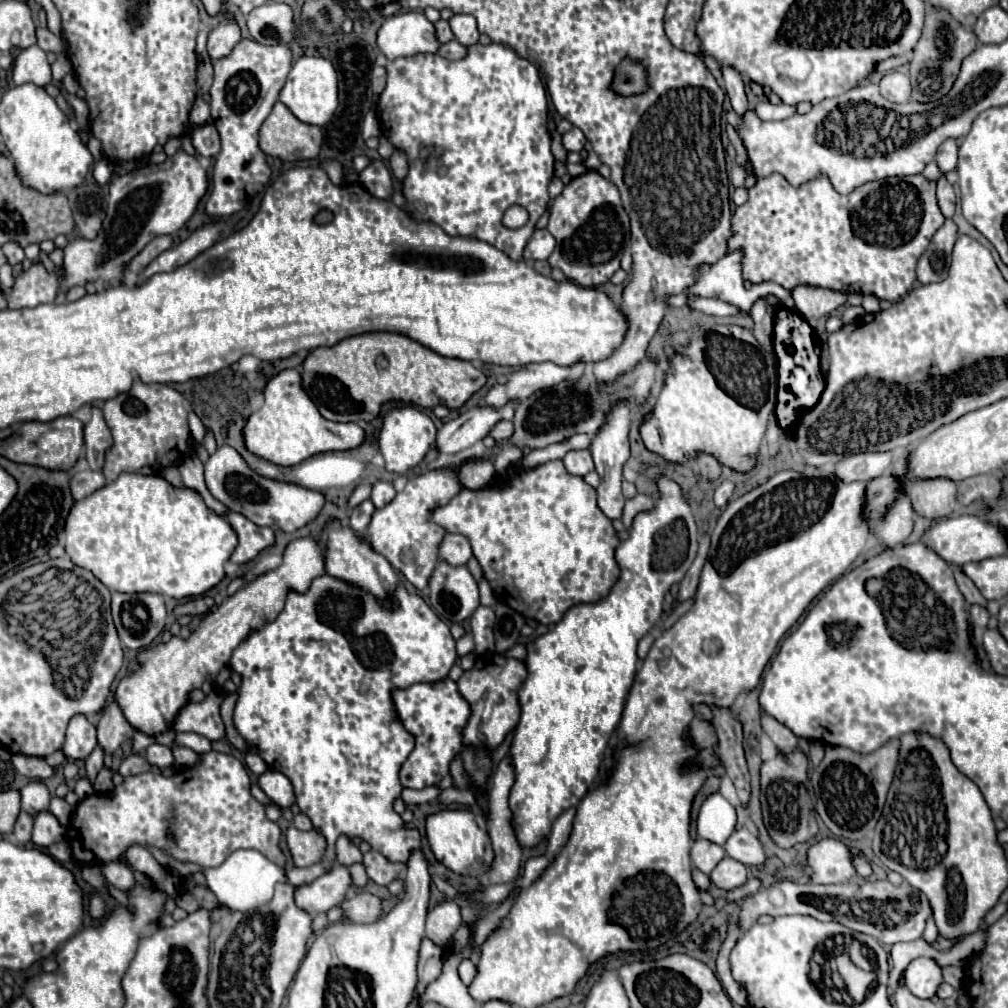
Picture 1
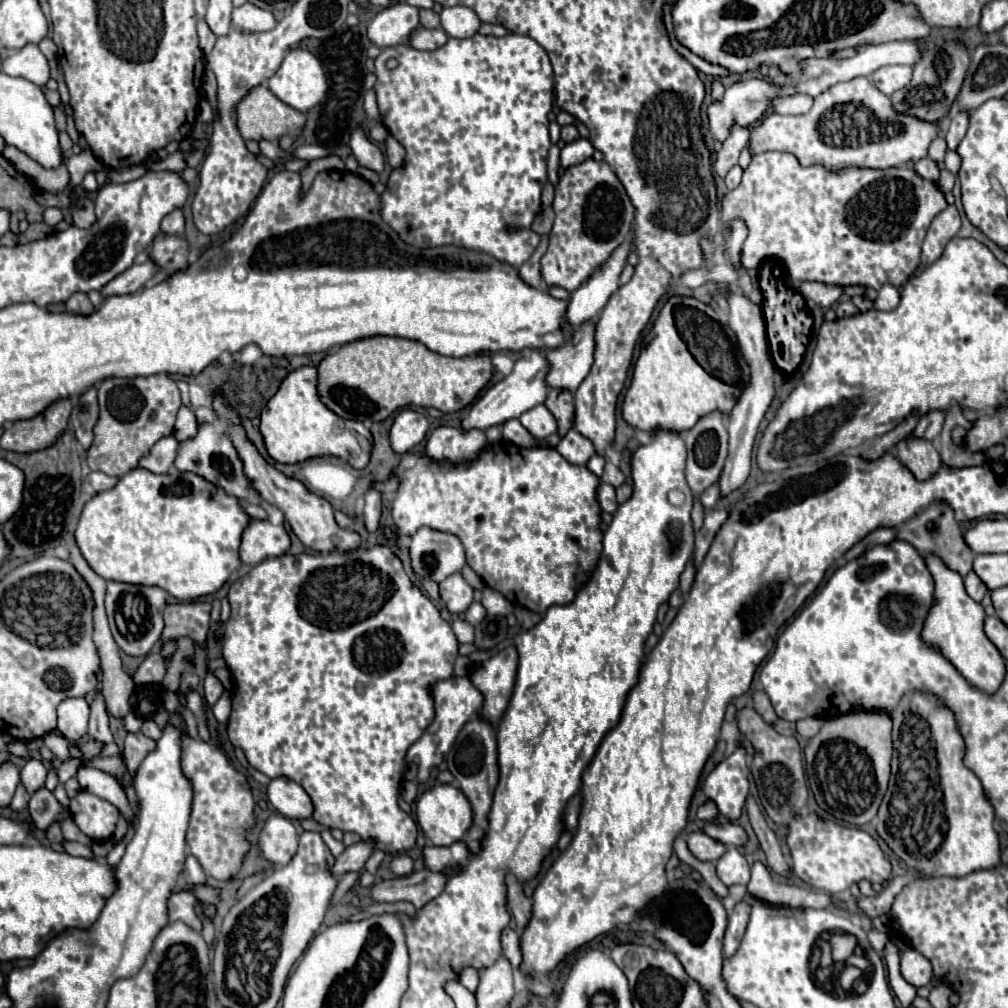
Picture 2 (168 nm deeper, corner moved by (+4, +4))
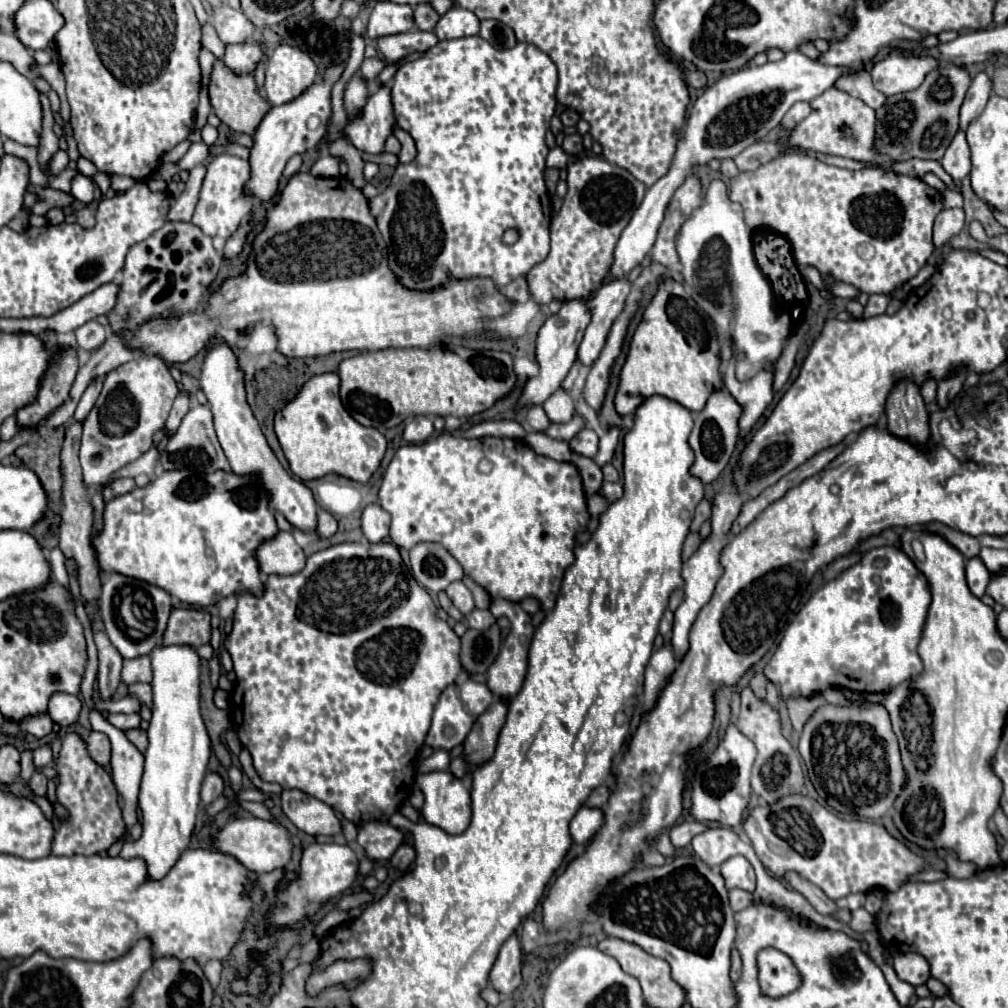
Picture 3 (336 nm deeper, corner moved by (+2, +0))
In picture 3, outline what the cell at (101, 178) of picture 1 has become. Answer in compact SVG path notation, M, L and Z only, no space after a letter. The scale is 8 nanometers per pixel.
M79 172L71 180L71 196L83 204L89 204L93 200L93 188L95 188L93 180Z

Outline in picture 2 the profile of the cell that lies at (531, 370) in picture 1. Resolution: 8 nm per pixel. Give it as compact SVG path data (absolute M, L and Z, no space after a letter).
M585 322L575 330L571 340L559 350L547 350L545 358L549 362L549 372L545 382L549 388L575 390L587 376L593 364L593 326Z

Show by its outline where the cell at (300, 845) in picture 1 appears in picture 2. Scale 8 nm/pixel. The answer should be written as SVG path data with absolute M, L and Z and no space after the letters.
M271 816L259 834L261 854L277 866L289 864L297 854L297 830L285 816Z

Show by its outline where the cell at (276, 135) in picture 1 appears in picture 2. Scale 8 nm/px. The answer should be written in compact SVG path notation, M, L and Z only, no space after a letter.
M267 84L253 88L251 94L243 102L239 102L239 106L237 106L237 128L245 140L255 140L255 142L269 140L269 142L277 142L283 150L289 150L301 138L305 124L307 124L305 114L283 104L267 88Z

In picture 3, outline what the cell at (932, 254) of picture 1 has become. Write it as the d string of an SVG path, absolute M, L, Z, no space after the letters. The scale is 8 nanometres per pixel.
M963 208L941 210L937 214L937 218L935 218L935 228L933 228L935 248L941 248L951 236L959 234L963 226L965 226L965 212L963 212Z

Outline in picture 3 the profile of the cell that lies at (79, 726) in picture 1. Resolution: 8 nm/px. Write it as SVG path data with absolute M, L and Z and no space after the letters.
M55 692L49 698L49 706L47 706L47 714L51 716L53 722L57 722L59 726L69 726L77 720L81 710L81 702L77 696L71 694L63 694L63 692Z

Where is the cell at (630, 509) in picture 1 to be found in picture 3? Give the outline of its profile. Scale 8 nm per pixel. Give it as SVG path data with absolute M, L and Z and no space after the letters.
M603 482L603 486L599 488L599 494L605 496L609 502L615 502L623 496L623 486L619 482Z

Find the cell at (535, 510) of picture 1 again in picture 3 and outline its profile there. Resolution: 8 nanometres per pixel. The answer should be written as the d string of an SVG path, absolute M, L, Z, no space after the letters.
M439 434L433 440L421 442L421 444L409 444L397 450L395 458L391 460L381 488L379 488L379 504L383 510L391 514L391 542L397 548L411 550L419 542L439 542L441 546L447 548L447 552L463 566L465 576L469 576L473 582L477 582L491 598L503 598L511 602L521 602L527 596L533 596L541 600L541 606L545 610L551 610L555 606L555 598L561 590L563 574L567 566L575 560L573 548L575 548L575 534L583 532L589 522L589 512L587 512L587 502L585 502L585 492L581 484L581 476L577 468L571 462L557 462L547 456L535 454L523 440L513 440L513 438L493 438L493 436L483 436L483 438L455 438L451 434Z

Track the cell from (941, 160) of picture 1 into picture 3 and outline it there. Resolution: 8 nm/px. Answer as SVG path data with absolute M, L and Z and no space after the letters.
M979 72L973 82L971 88L965 96L965 102L961 106L961 130L967 130L967 126L983 112L989 96L993 92L993 82L987 76L987 72Z

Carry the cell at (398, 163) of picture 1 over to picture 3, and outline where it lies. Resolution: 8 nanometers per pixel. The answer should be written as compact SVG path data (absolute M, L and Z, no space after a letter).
M395 128L395 136L399 138L401 142L401 154L399 154L399 162L401 164L409 164L415 160L415 154L417 154L417 146L415 146L415 140L401 128Z

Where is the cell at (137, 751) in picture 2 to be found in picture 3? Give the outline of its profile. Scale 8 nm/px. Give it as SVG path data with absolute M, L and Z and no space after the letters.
M133 728L133 730L127 730L125 736L127 736L127 738L129 738L141 752L147 750L147 732L145 732L145 730L141 730L141 728Z

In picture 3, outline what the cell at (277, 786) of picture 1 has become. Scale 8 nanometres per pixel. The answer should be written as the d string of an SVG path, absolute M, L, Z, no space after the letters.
M283 790L281 806L287 818L303 832L311 836L337 836L341 834L341 820L335 810L321 800L301 792Z

